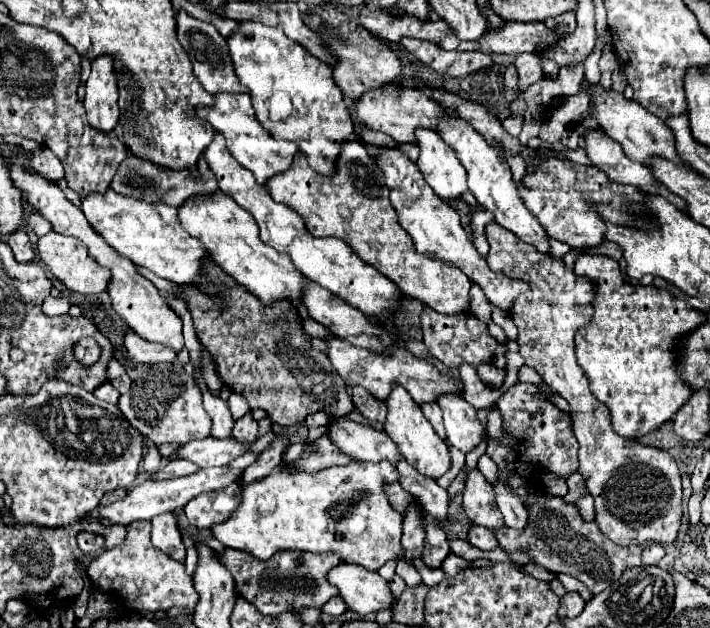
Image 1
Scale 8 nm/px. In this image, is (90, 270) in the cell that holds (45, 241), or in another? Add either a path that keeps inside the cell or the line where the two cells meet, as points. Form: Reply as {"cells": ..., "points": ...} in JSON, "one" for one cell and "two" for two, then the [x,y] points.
{"cells":"one","points":[[65,256]]}

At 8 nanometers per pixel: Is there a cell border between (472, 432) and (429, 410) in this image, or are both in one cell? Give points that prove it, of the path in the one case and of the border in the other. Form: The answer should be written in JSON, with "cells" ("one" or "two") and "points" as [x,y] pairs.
{"cells":"two","points":[[437,401],[438,406],[440,406],[443,412],[443,421],[445,424],[446,431],[445,439]]}

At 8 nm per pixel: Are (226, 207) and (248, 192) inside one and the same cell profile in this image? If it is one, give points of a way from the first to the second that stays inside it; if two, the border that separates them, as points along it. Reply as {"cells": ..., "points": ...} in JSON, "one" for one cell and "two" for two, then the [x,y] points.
{"cells":"two","points":[[219,189],[228,196],[231,196],[244,210],[252,214],[256,224],[259,226],[259,235],[262,242],[268,245]]}

